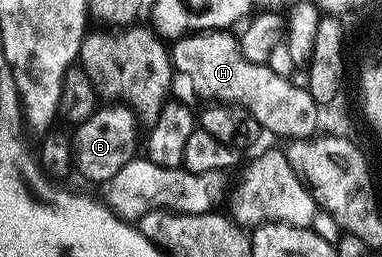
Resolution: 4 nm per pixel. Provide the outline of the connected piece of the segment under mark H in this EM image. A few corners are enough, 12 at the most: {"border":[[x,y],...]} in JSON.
{"border":[[230,30],[173,41],[172,64],[206,102],[306,138],[316,102]]}

